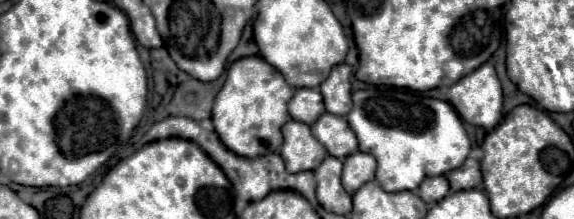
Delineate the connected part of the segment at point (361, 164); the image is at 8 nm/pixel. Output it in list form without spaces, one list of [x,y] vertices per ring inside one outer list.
[[[355,152],[355,154],[347,156],[343,162],[343,178],[341,178],[345,192],[355,194],[357,188],[361,188],[361,184],[373,180],[375,168],[377,168],[377,162],[371,154]]]

